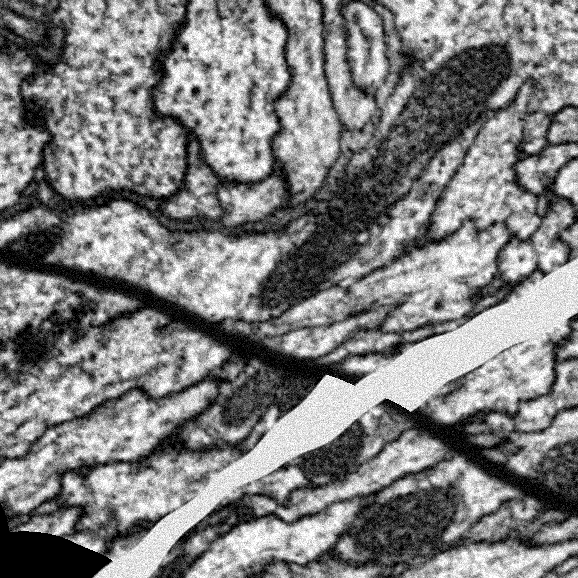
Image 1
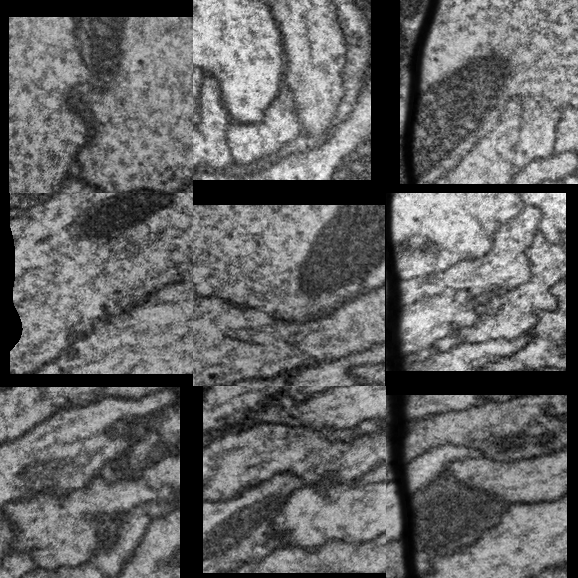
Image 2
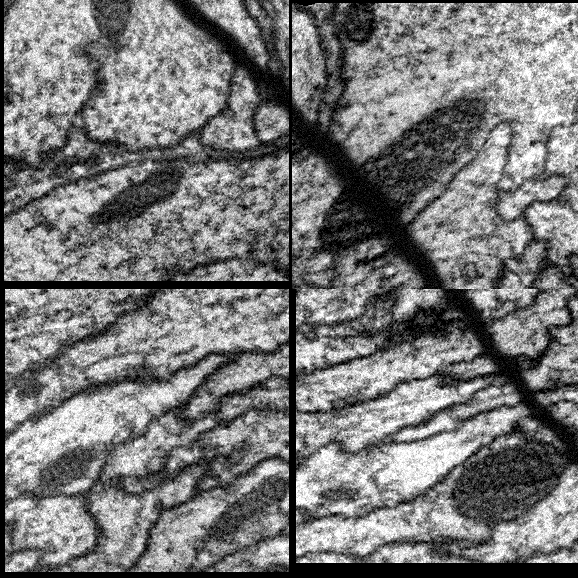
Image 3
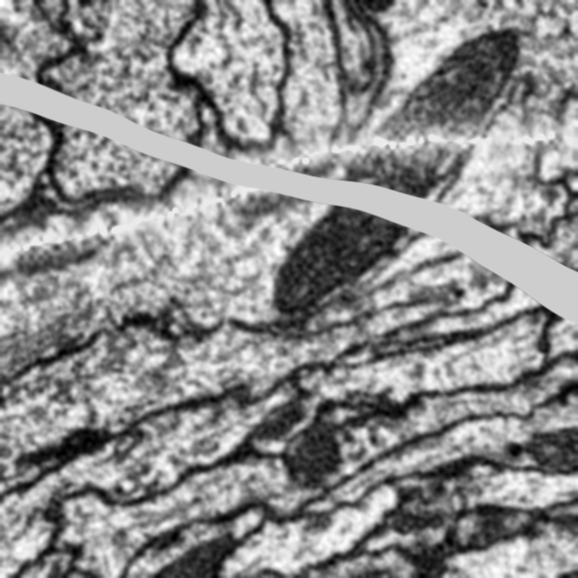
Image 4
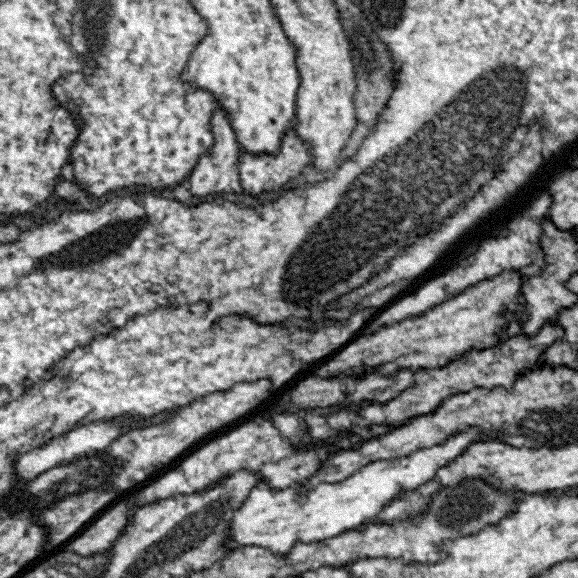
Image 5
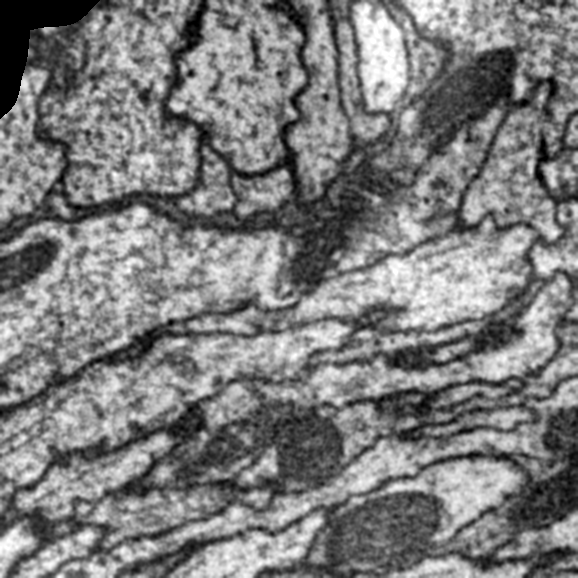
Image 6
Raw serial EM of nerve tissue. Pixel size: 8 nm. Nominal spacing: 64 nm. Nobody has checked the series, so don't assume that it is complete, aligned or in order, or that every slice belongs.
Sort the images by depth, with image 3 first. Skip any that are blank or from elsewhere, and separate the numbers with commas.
3, 2, 5, 4, 1, 6

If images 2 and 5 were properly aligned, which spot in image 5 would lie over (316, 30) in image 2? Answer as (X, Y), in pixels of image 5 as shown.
(326, 53)

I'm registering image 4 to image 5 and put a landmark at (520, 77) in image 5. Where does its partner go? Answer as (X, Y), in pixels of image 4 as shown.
(505, 47)

